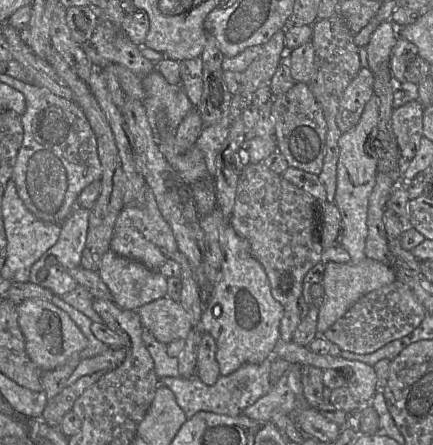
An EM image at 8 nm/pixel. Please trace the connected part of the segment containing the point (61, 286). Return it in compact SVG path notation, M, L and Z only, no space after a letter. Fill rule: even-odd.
M83 207L75 208L69 218L62 224L57 242L42 255L43 257L49 257L49 259L44 259L41 268L41 270L47 271L47 276L45 278L36 276L36 278L43 280L39 284L48 288L55 296L60 297L78 286L77 282L70 276L69 270L81 267L80 262L87 237L89 215L90 212L87 209Z

